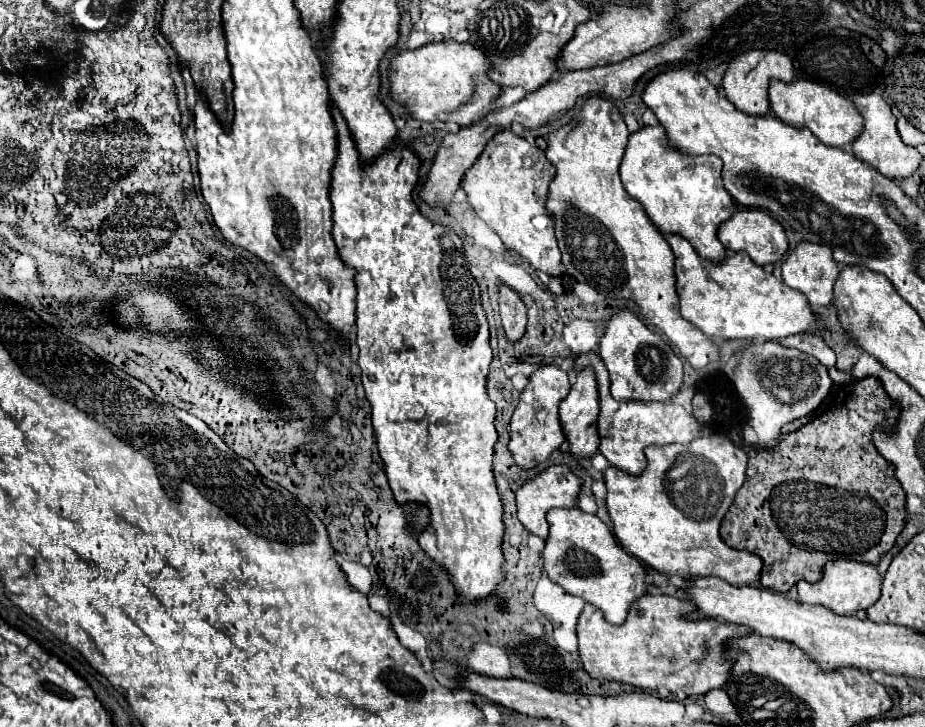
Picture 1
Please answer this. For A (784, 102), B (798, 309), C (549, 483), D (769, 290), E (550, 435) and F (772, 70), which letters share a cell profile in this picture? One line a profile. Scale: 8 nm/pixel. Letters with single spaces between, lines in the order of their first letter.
A
B D
C
E
F

